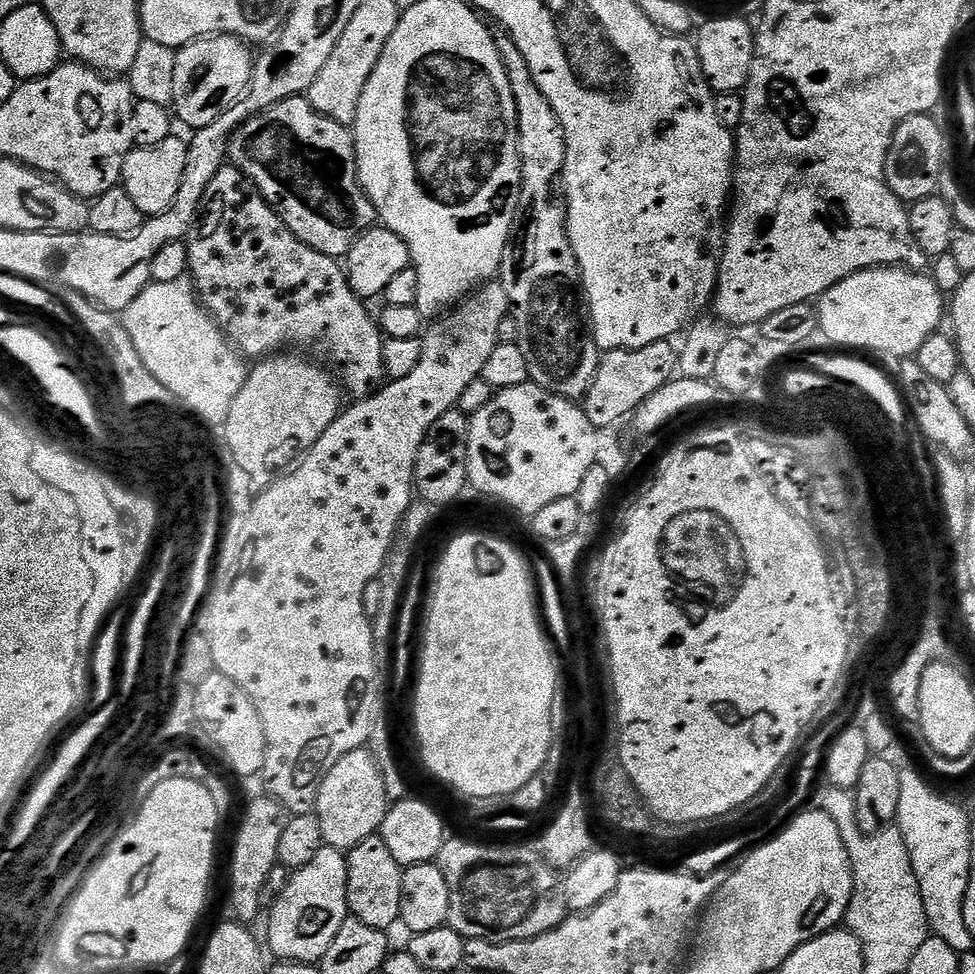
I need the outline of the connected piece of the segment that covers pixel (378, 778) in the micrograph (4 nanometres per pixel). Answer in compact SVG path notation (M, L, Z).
M362 747L340 756L334 767L324 775L320 782L314 814L322 822L325 845L350 850L358 846L358 842L379 833L389 807L381 761L367 747Z

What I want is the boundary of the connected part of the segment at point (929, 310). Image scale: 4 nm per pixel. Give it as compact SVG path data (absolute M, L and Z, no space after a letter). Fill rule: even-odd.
M903 266L867 268L855 272L850 278L838 282L818 300L818 328L832 344L841 344L841 349L865 348L868 352L885 352L895 358L915 357L917 350L928 336L937 331L940 319L946 316L946 296L938 290L931 275Z

